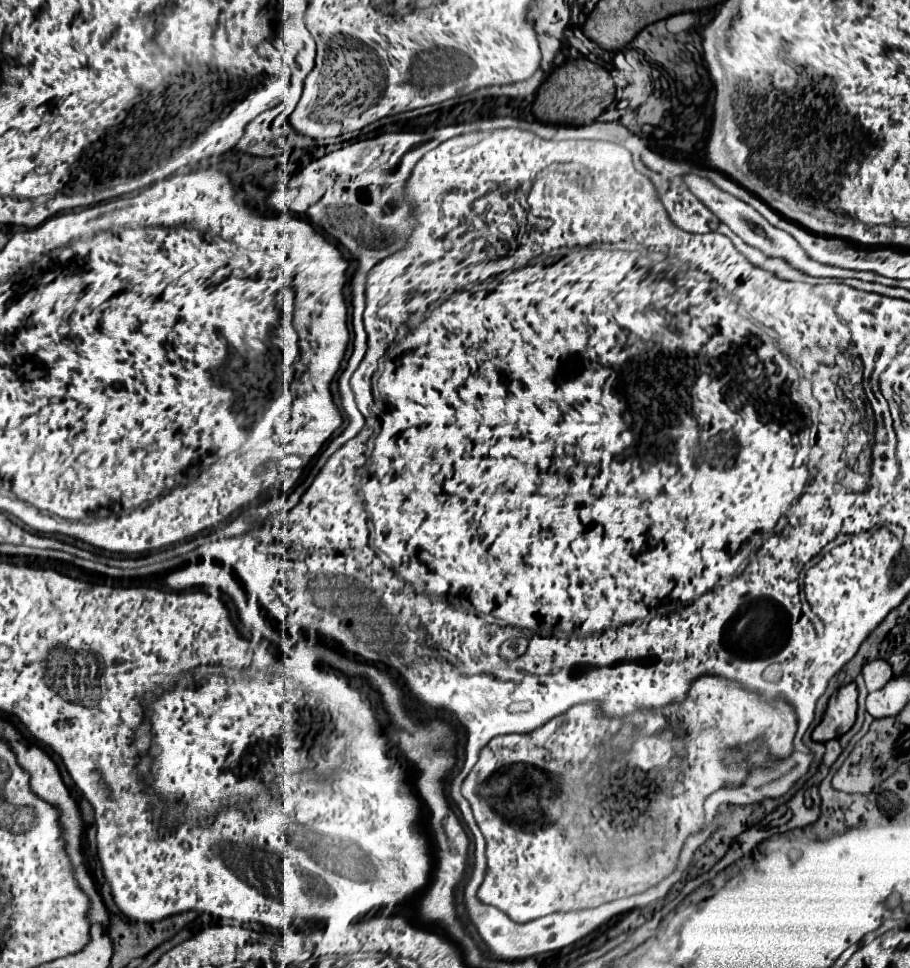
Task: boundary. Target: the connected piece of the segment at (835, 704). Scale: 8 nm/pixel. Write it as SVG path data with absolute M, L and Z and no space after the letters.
M854 682L840 688L838 694L830 698L826 714L822 722L814 728L812 738L816 742L828 742L832 738L840 738L842 734L846 734L856 722L856 710L858 710L856 698L858 698L858 690Z

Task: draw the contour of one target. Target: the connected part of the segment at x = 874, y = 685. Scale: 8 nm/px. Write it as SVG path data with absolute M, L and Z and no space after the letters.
M872 660L862 668L862 676L866 680L866 688L868 692L876 692L880 688L884 688L894 676L892 676L892 668L886 660Z

